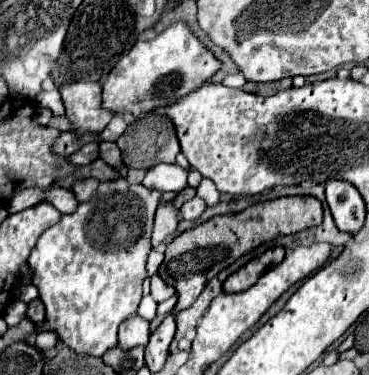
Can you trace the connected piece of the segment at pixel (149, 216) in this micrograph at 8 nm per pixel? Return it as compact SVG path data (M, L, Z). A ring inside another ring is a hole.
M127 179L99 183L91 201L79 203L73 213L61 215L61 221L49 227L33 247L27 263L33 273L31 281L39 289L39 299L45 305L47 325L55 331L67 347L75 353L101 357L107 349L117 345L117 327L123 319L137 313L141 301L141 283L147 277L147 255L151 253L153 217L161 193L143 185L131 185Z

